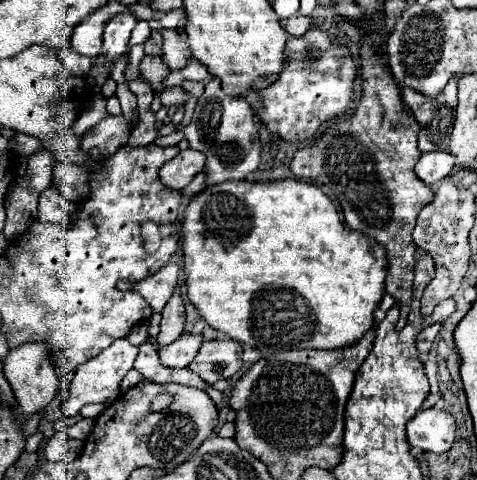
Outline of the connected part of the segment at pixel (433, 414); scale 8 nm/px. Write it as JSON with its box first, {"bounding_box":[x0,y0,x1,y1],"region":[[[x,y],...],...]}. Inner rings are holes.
{"bounding_box":[406,408,456,454],"region":[[[428,408],[420,410],[412,420],[408,420],[406,432],[412,448],[442,454],[450,450],[454,442],[456,424],[452,414],[448,414],[446,410]]]}

